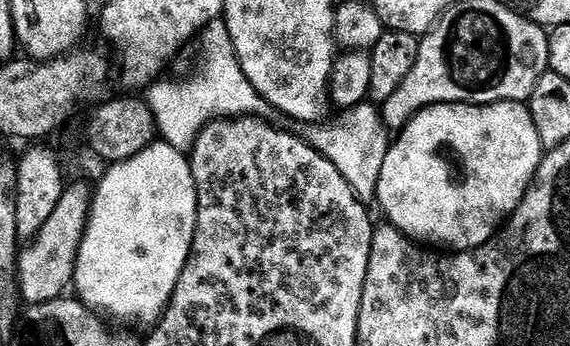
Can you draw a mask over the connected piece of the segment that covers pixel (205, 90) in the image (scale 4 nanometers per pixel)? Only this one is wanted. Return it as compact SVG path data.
M212 23L202 37L203 62L199 70L184 81L163 81L145 94L147 106L155 117L158 136L180 151L190 151L199 133L210 121L218 121L221 117L263 115L269 109L265 98L256 91L253 83L249 83L245 71L241 71L231 38L225 35L224 30Z

